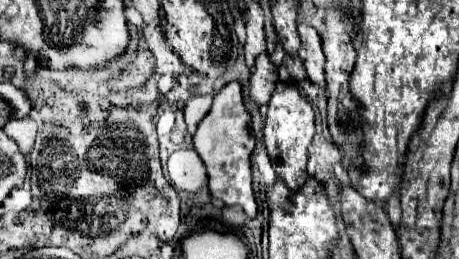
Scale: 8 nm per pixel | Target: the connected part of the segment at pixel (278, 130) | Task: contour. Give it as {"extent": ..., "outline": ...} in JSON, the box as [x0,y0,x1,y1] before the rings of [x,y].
{"extent":[264,80,314,190],"outline":[[[278,80],[276,90],[268,102],[268,116],[264,128],[264,144],[270,154],[272,166],[280,178],[288,184],[290,190],[300,190],[306,182],[306,160],[308,160],[308,146],[314,136],[314,110],[312,106],[300,96],[294,84]]]}

